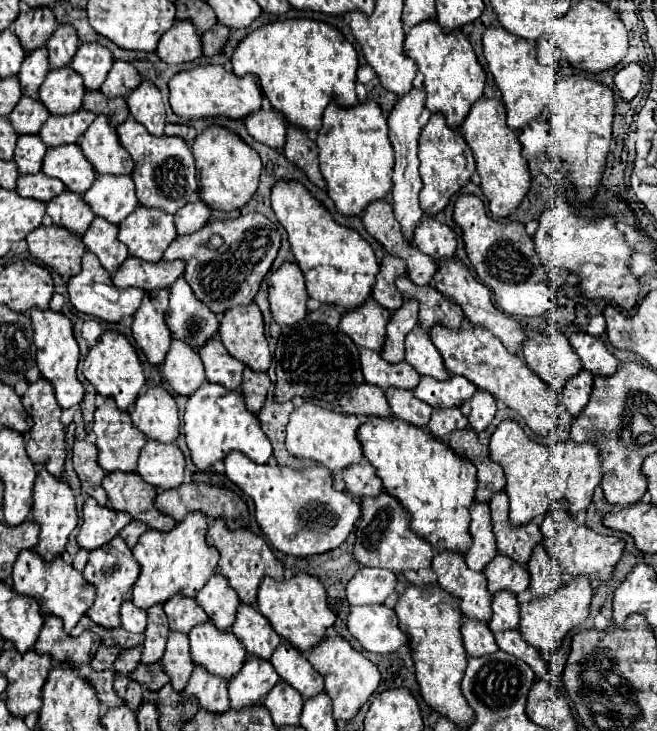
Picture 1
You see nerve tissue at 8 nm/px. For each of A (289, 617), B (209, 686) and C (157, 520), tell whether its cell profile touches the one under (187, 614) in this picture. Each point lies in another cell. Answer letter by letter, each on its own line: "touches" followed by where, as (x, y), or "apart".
A: apart
B: apart
C: apart

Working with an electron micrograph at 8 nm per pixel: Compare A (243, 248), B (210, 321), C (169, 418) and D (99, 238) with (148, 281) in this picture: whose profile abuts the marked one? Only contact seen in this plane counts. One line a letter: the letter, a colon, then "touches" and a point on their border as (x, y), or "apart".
A: touches (175, 259)
B: touches (174, 281)
C: apart
D: touches (120, 265)

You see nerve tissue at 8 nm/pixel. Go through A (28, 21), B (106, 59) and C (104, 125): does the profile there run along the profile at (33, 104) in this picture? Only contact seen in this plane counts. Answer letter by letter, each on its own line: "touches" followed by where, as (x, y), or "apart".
A: apart
B: apart
C: apart

